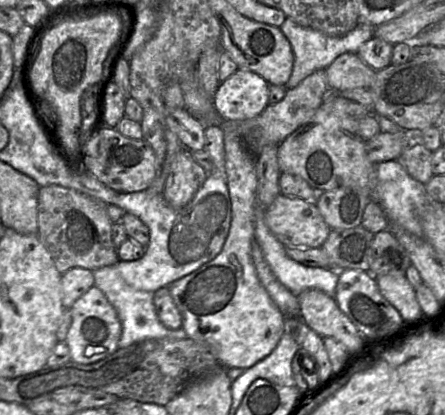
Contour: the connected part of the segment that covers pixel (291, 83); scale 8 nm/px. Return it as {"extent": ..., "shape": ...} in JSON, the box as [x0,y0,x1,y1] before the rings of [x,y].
{"extent":[279,17,375,89],"shape":[[[286,17],[279,28],[290,42],[294,56],[293,70],[285,85],[286,89],[296,87],[307,76],[317,70],[326,69],[338,56],[349,52],[358,53],[360,46],[374,37],[375,29],[374,26],[361,20],[359,24],[348,33],[342,36],[333,37],[311,28],[303,27],[289,17]]]}

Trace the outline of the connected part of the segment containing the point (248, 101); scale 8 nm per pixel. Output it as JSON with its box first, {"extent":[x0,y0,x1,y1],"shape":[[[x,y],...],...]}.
{"extent":[213,70,269,120],"shape":[[[238,70],[222,81],[213,97],[222,120],[246,120],[259,115],[269,104],[269,84],[250,70]]]}

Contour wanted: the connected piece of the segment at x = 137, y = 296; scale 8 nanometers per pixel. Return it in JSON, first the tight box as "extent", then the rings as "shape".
{"extent":[93,266,184,348],"shape":[[[105,266],[93,270],[94,286],[103,292],[109,303],[116,310],[122,325],[122,333],[118,342],[118,348],[124,348],[136,342],[147,339],[184,339],[184,329],[170,329],[164,326],[158,319],[153,303],[154,292],[141,291],[129,286],[119,275],[115,266]]]}

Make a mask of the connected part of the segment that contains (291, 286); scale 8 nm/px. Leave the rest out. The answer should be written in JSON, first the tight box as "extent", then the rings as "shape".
{"extent":[254,204,339,297],"shape":[[[258,204],[254,219],[254,239],[261,247],[263,256],[275,277],[295,296],[305,290],[316,289],[334,297],[339,277],[338,271],[329,268],[305,266],[290,259],[286,254],[286,247],[272,234],[266,225],[264,209]]]}

